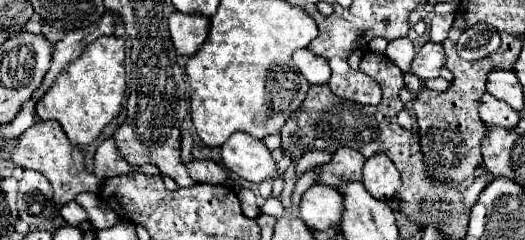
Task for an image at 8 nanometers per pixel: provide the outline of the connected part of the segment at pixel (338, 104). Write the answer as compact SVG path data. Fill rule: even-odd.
M367 51L363 55L361 61L369 61L369 71L383 71L383 75L375 75L375 79L379 81L381 89L383 89L383 99L377 107L365 107L359 103L349 103L343 99L337 99L331 89L327 85L311 85L309 93L305 97L305 101L301 103L301 109L297 109L297 113L293 113L293 117L289 121L295 121L301 129L303 129L303 141L287 141L281 145L283 151L291 151L291 159L297 159L293 151L297 151L297 147L301 147L305 151L311 149L341 149L341 147L351 147L357 149L359 153L363 153L365 157L371 157L373 153L381 151L385 153L399 171L403 171L409 163L411 157L411 131L403 129L397 123L397 113L405 107L403 101L399 99L399 91L403 89L403 73L401 69L389 61L387 55L379 55L373 51Z

